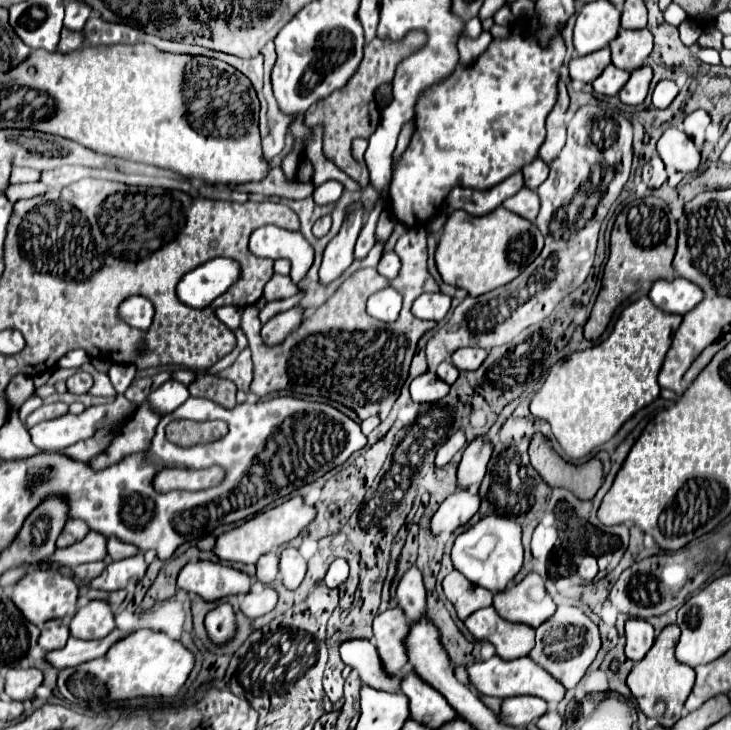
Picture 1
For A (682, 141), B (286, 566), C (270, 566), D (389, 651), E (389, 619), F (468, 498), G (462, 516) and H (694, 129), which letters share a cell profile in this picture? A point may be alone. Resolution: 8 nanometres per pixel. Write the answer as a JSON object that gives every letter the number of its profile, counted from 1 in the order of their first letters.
{"A":1,"B":2,"C":3,"D":4,"E":4,"F":5,"G":5,"H":6}

